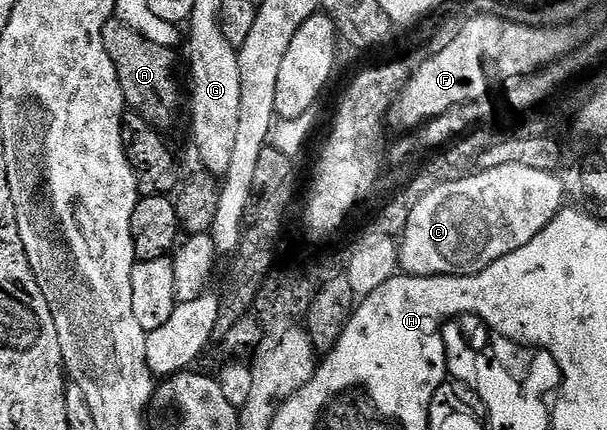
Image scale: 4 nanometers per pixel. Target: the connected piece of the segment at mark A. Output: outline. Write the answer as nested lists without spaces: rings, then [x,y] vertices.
[[[119,18],[106,22],[102,30],[102,42],[106,46],[106,54],[110,54],[116,67],[125,105],[135,115],[142,116],[149,122],[160,120],[161,129],[170,127],[176,120],[176,107],[180,104],[180,92],[176,89],[175,82],[172,81],[173,49],[150,42]]]

